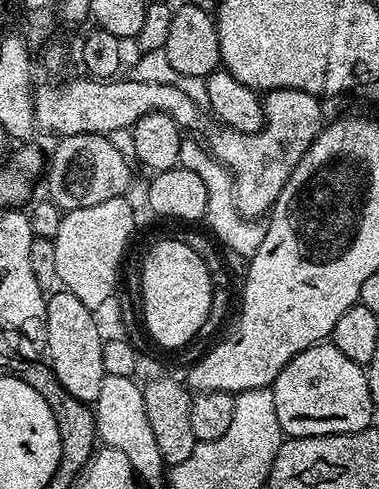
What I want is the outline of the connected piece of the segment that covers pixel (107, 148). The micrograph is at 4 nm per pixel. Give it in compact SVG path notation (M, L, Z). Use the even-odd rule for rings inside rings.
M82 132L76 136L64 136L58 141L52 152L49 152L49 163L45 168L45 184L47 180L46 195L56 206L64 212L81 210L81 206L97 206L97 202L109 202L109 198L124 195L133 183L129 158L113 146L113 142L98 132Z

